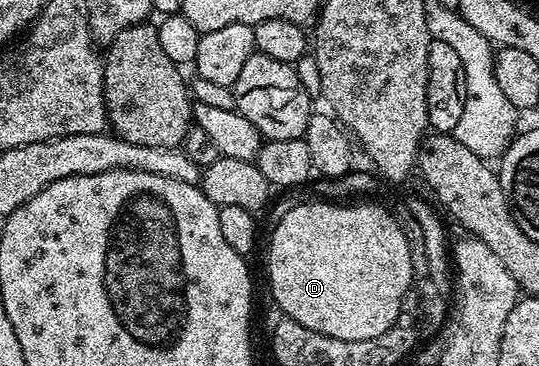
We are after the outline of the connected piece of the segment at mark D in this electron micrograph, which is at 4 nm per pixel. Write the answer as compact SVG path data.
M318 201L319 203L301 203L281 215L281 220L273 227L273 236L269 239L269 291L277 302L280 314L287 319L299 321L307 329L315 333L323 333L327 337L339 337L343 341L367 341L367 337L379 337L379 333L387 333L398 322L401 315L401 298L415 283L415 272L411 261L411 249L407 245L407 237L403 233L398 216L392 215L385 207L377 203L361 203L365 201Z

